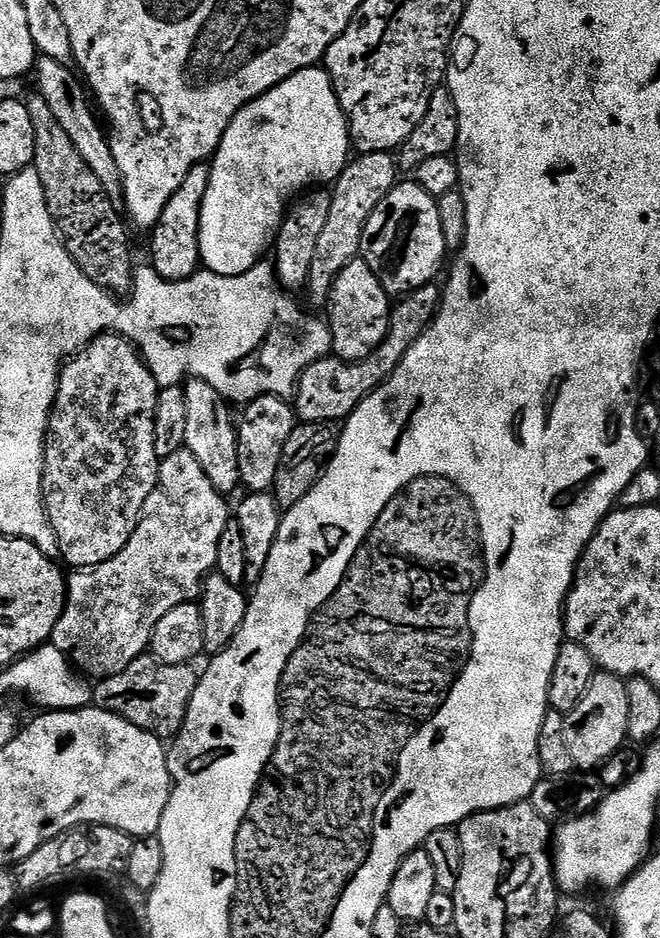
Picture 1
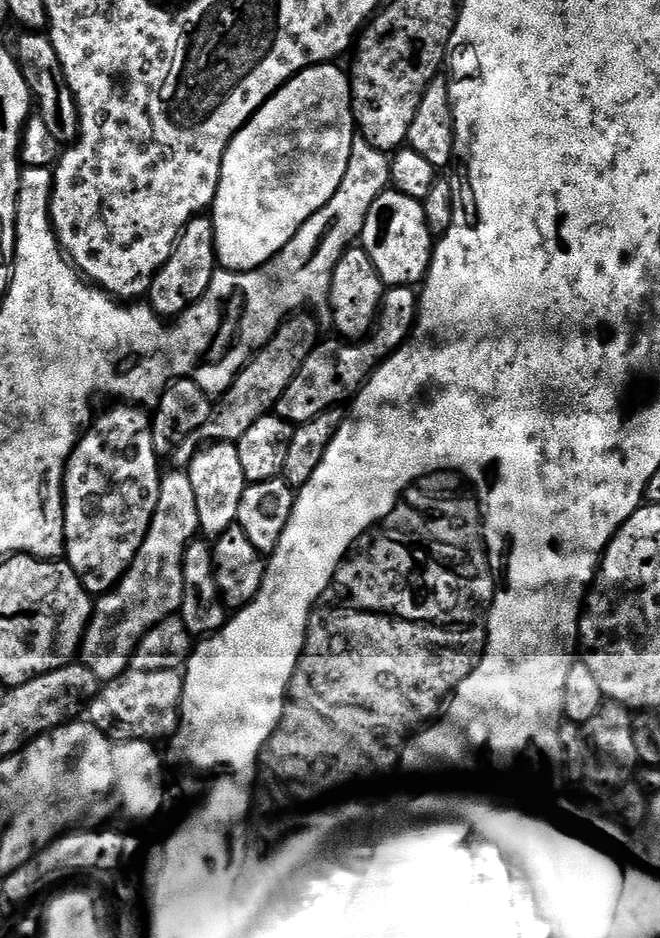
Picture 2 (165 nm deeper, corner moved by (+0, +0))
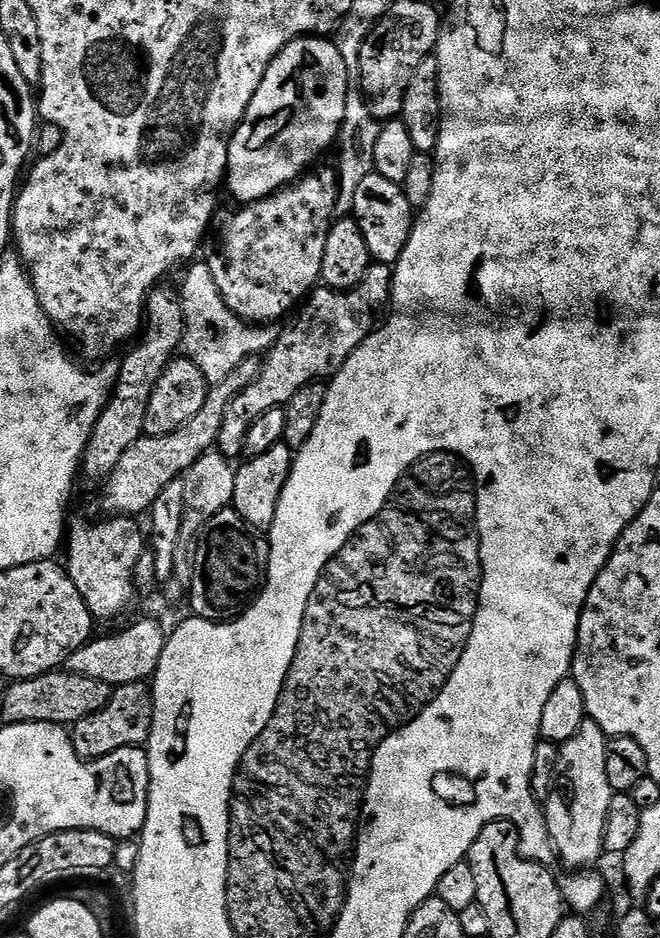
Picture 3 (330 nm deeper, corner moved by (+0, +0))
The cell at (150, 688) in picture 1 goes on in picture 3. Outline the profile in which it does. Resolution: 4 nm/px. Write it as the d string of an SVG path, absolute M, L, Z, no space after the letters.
M147 683L121 684L113 691L106 706L92 716L82 718L71 729L72 745L83 760L95 762L123 748L135 748L148 743L152 729L152 689Z

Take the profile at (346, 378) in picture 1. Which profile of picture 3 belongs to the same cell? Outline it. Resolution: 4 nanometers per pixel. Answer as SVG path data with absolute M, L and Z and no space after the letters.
M373 263L365 274L364 281L358 287L350 288L346 292L337 292L331 288L320 286L307 297L306 303L299 309L301 312L300 317L296 320L296 325L289 332L282 333L281 336L279 333L278 339L273 343L268 354L270 355L268 362L266 360L263 363L260 377L246 390L240 392L229 405L228 414L224 418L224 426L220 431L219 451L229 458L236 458L238 454L241 455L244 452L244 435L250 430L250 426L257 418L269 412L271 408L288 406L288 403L307 384L312 384L315 380L325 379L324 381L327 381L342 370L342 366L350 358L350 354L354 354L354 350L358 350L358 346L362 346L362 342L372 335L381 319L380 311L389 307L392 298L393 271L394 268L391 264Z

